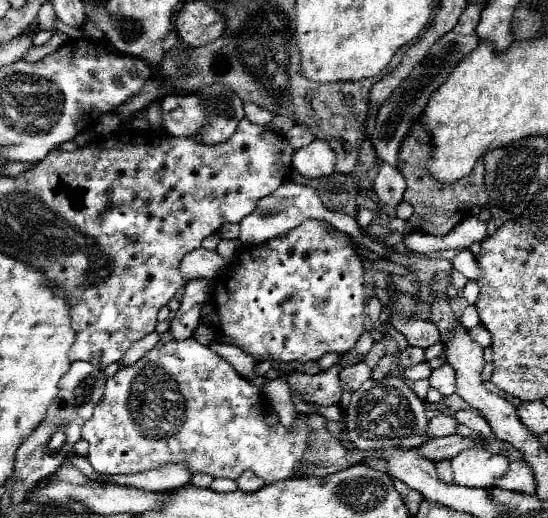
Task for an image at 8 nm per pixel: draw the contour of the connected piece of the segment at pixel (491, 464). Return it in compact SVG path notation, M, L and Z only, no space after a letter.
M468 449L452 459L452 471L454 471L454 483L466 485L466 487L494 487L496 479L500 479L508 471L508 459L504 455L494 455L486 449Z

